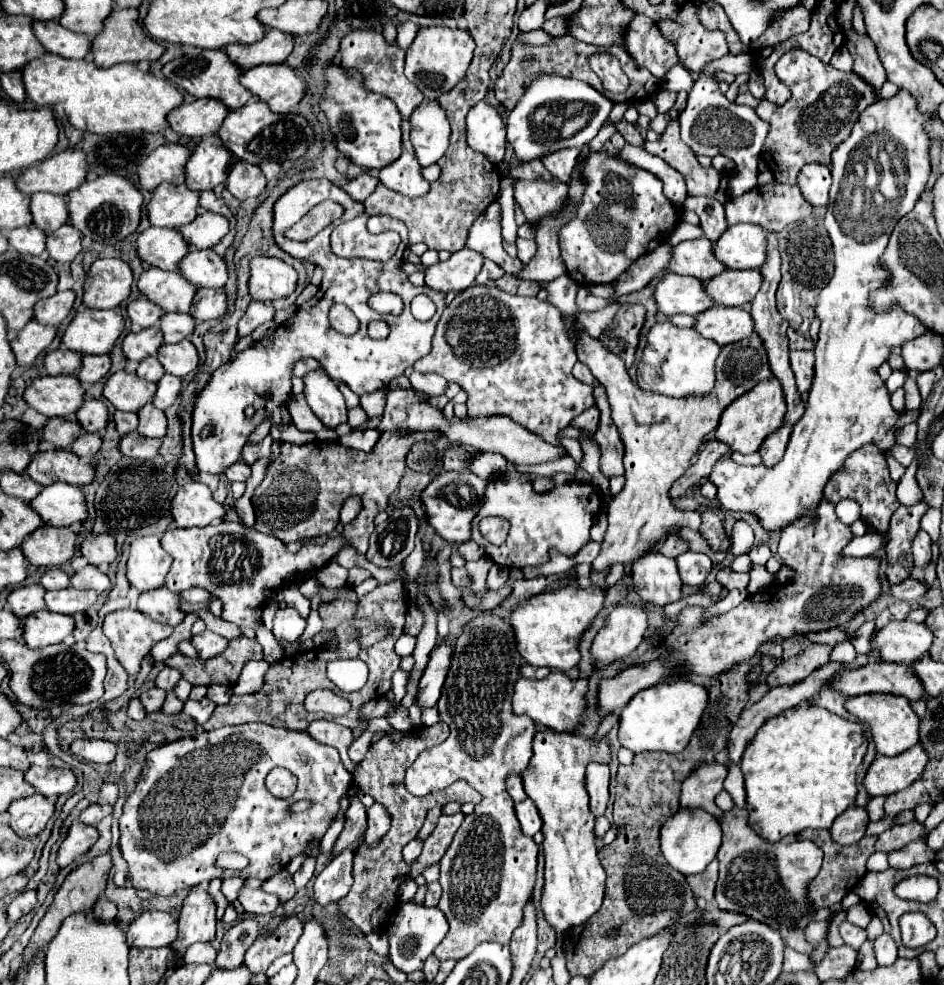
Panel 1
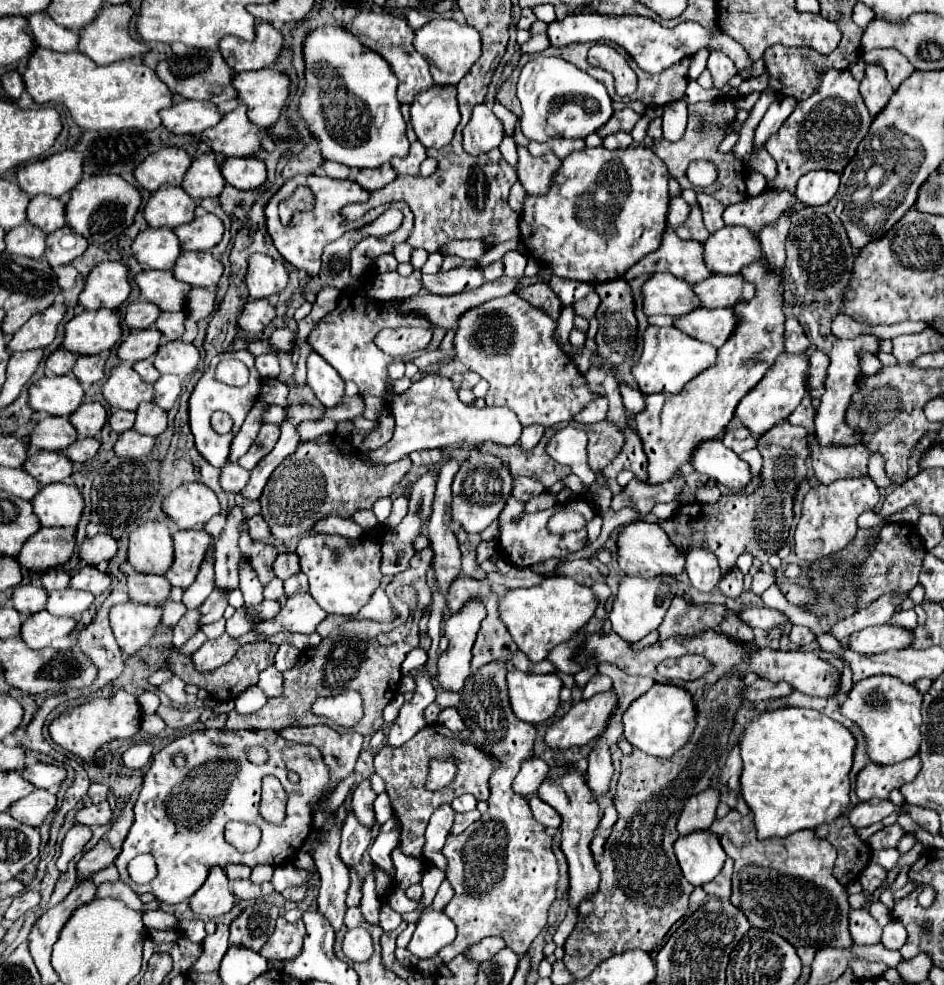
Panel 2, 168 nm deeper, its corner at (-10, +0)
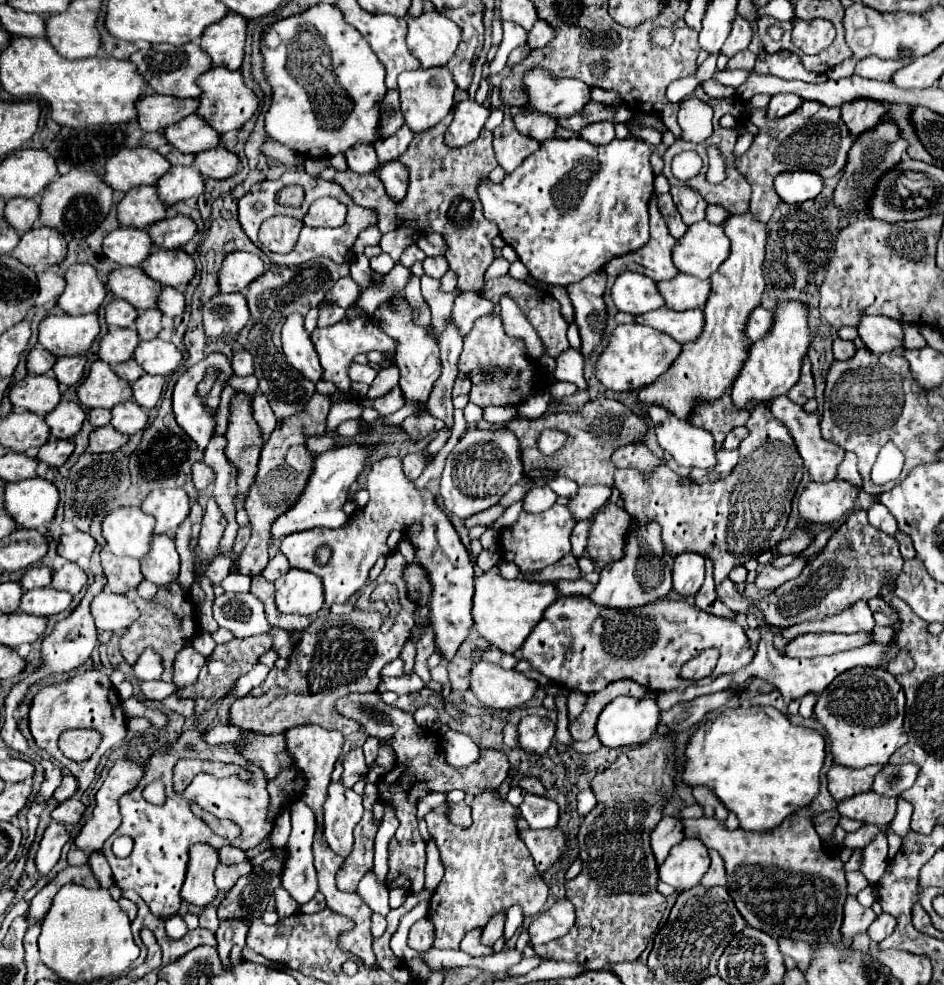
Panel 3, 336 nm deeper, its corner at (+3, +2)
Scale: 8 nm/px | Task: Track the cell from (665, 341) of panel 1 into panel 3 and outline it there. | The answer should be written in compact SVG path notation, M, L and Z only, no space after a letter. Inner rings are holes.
M619 325L609 341L609 347L601 353L599 365L595 371L595 377L613 391L637 391L649 383L653 383L659 375L663 375L673 361L681 355L683 345L679 341L673 341L673 337L667 337L667 333L661 333L653 327L645 325Z

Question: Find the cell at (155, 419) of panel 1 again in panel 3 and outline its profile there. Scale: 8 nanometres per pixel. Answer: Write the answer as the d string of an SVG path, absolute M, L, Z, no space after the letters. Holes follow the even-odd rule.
M135 401L119 403L111 409L111 413L113 413L111 425L119 433L125 433L125 435L135 435L135 433L143 431L149 421L149 413L145 409L141 409L141 405L137 405Z

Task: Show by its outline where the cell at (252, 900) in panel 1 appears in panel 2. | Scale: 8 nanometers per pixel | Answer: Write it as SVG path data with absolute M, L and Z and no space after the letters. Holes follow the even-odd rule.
M236 879L232 881L232 891L238 899L258 899L258 897L268 897L274 891L274 887L270 881L256 885L250 879Z

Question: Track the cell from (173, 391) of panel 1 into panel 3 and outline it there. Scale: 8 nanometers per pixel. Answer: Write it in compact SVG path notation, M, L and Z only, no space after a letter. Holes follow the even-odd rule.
M143 375L139 381L135 381L133 387L133 399L145 407L145 409L153 409L159 399L161 399L161 391L163 391L163 377L157 375Z

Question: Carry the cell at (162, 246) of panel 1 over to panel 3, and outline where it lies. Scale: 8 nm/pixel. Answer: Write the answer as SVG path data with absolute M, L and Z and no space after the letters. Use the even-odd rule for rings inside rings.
M119 227L103 239L103 253L119 265L139 267L143 265L145 257L149 257L151 249L153 243L147 229Z

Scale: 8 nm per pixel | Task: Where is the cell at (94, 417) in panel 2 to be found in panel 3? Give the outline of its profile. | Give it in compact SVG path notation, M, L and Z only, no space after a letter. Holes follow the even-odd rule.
M61 401L51 413L45 415L45 423L51 427L51 437L73 439L85 421L85 411L79 403Z

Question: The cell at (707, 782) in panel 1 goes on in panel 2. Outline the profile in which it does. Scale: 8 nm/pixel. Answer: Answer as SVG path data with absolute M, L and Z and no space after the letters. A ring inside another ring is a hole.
M706 789L700 795L694 795L686 801L686 807L682 809L682 815L676 823L676 831L680 837L704 831L710 827L710 823L716 817L716 807L720 803L720 791L718 789Z

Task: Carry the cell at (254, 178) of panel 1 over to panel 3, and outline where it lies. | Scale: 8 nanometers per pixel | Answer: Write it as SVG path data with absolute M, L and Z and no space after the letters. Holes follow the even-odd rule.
M219 145L215 149L197 153L195 165L201 171L201 175L209 175L213 179L229 179L237 173L241 159L235 153L231 153Z

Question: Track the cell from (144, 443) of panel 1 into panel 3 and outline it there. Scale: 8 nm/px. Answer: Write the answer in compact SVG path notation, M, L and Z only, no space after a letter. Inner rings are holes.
M107 425L107 427L95 429L89 435L89 449L95 451L95 453L115 453L127 441L129 441L129 437L125 437L123 433L117 433L111 425Z

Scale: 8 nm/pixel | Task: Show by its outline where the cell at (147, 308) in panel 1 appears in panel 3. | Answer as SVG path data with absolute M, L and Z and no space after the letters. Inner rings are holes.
M113 299L105 307L105 319L107 319L109 327L133 327L137 315L139 315L137 309L133 305L129 305L127 301L121 301L121 299Z

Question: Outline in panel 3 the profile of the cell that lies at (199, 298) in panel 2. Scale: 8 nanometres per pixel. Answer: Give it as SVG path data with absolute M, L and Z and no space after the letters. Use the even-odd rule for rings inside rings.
M165 287L159 295L157 307L163 311L163 315L167 317L179 317L185 311L185 295L177 289L169 289Z

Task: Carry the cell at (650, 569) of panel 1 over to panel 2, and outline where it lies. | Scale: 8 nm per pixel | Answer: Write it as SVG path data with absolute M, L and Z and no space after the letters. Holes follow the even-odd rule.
M636 521L618 531L616 539L618 547L618 565L626 575L680 575L684 571L684 559L678 555L678 549L674 543L670 543L670 537L658 527L656 523Z

